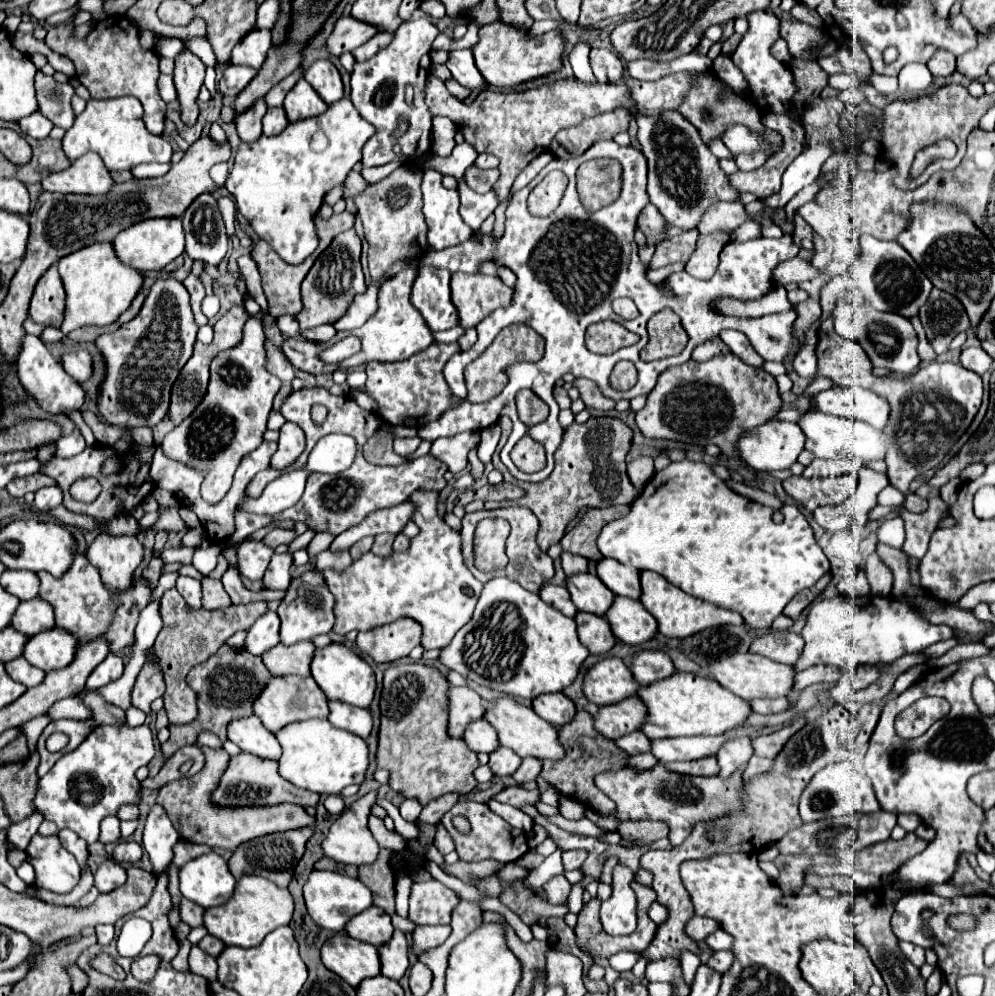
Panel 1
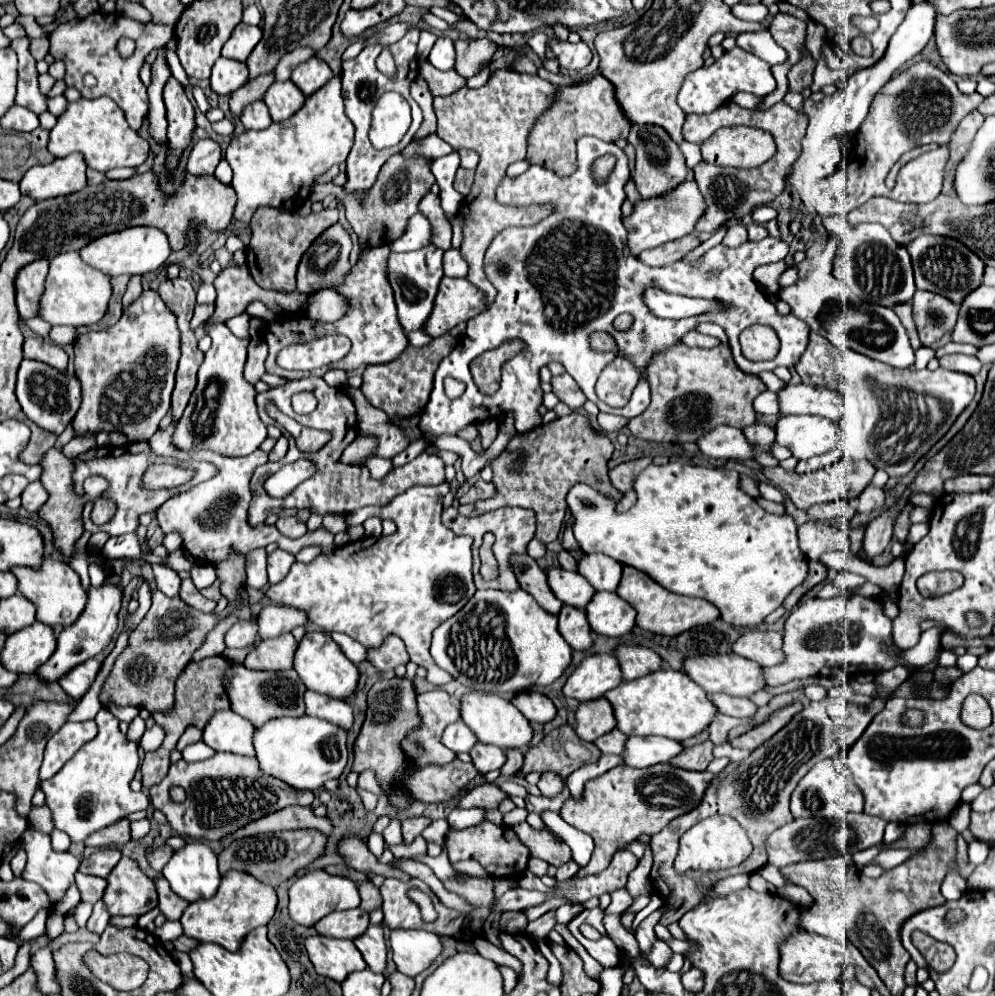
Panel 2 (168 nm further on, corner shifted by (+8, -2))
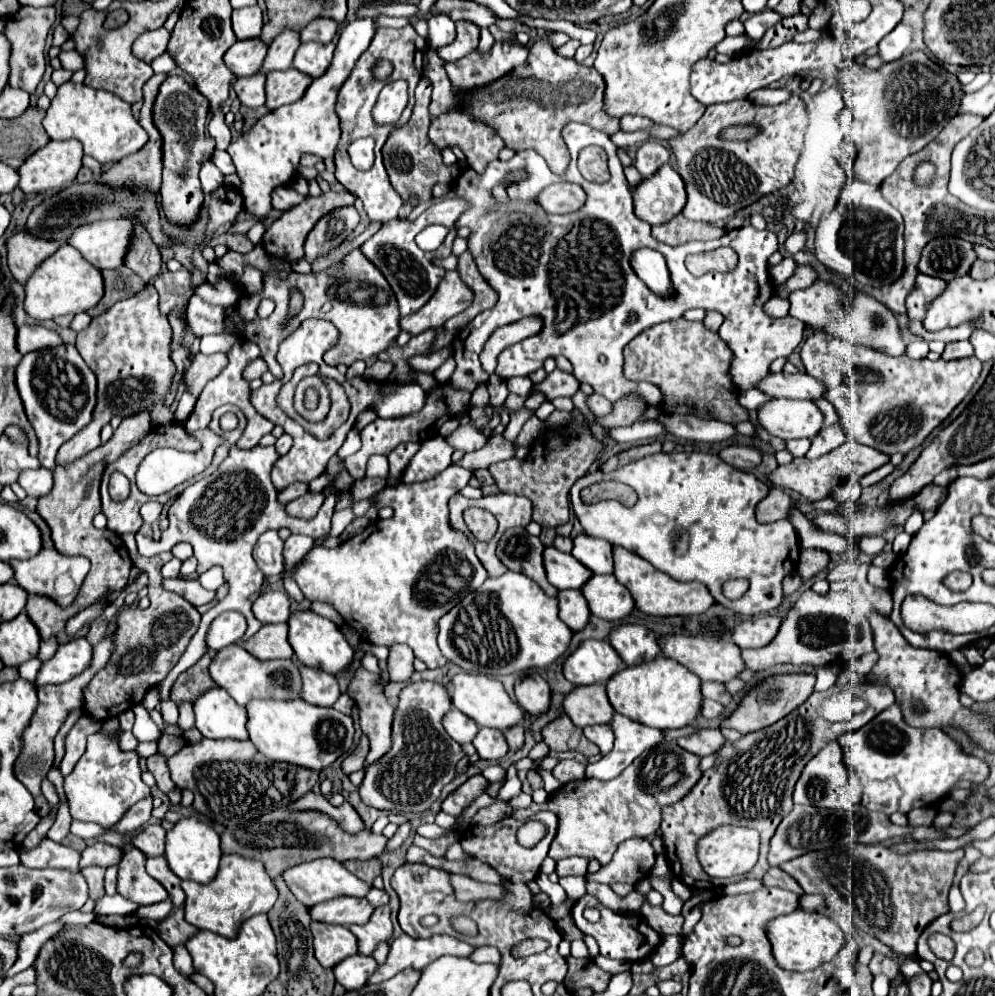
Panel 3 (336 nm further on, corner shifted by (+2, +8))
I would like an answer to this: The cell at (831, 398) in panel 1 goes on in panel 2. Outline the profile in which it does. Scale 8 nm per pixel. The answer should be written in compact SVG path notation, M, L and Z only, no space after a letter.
M788 384L778 392L778 398L782 414L816 414L834 422L844 416L844 398L836 390Z

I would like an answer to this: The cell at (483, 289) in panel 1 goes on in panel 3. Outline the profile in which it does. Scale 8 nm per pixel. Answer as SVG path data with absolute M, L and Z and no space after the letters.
M446 272L434 296L418 312L414 312L414 316L400 318L400 328L412 336L428 328L440 328L448 318L466 310L466 306L470 306L470 300L472 292L460 280L458 272Z

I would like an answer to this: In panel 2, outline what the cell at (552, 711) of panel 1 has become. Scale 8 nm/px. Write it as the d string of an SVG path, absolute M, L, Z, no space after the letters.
M520 692L512 698L512 704L530 720L530 722L540 722L546 724L554 720L556 716L556 706L552 700L540 692Z

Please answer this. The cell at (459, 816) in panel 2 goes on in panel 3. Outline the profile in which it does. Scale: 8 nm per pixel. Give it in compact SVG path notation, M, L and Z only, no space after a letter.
M320 858L320 860L312 860L312 862L302 862L298 866L292 866L288 868L284 874L282 874L284 882L288 884L290 892L306 906L314 906L314 904L320 904L320 902L326 902L326 900L332 900L332 898L338 898L338 896L356 896L356 898L362 898L366 896L366 892L370 890L370 886L366 882L362 882L360 878L356 878L354 874L350 874L342 862L334 860L334 858Z

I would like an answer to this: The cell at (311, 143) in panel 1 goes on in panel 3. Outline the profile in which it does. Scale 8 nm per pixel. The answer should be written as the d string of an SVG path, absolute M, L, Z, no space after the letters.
M356 18L348 22L344 30L340 32L330 68L310 84L306 94L294 104L268 112L252 126L250 132L244 132L234 144L228 146L228 154L232 156L236 174L242 180L240 194L244 198L244 208L248 212L260 218L270 212L270 192L276 186L284 186L292 182L302 154L314 154L318 158L332 158L334 148L340 140L340 122L334 110L338 90L342 82L348 78L356 60L370 46L374 34L376 34L374 18Z

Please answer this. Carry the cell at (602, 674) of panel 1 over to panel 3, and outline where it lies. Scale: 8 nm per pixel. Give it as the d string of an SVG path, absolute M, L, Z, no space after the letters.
M584 640L562 666L566 680L574 686L588 686L596 682L604 684L622 668L622 658L606 640Z

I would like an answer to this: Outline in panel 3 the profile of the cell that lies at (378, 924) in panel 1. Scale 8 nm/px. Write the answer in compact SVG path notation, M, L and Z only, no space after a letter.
M342 896L342 898L334 898L322 904L316 904L314 908L310 908L310 916L316 922L350 926L350 924L366 924L372 910L374 908L370 906L366 898Z

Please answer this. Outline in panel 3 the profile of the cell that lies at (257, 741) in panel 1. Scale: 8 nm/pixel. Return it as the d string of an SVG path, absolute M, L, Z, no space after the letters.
M210 688L204 696L194 700L196 728L204 738L234 738L246 740L246 708L238 706L236 700L224 688Z

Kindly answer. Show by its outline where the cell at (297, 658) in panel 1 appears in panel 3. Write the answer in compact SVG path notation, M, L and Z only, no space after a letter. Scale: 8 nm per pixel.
M266 624L258 634L244 642L244 648L258 660L272 658L292 658L292 648L288 644L288 626L286 624Z

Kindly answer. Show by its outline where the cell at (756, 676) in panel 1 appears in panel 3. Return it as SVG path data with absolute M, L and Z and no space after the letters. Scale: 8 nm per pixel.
M666 634L658 638L660 650L664 656L680 662L690 672L694 672L700 680L714 680L714 682L728 682L736 678L744 670L744 662L740 658L740 648L734 642L714 642L714 640L702 640L696 636L676 636Z

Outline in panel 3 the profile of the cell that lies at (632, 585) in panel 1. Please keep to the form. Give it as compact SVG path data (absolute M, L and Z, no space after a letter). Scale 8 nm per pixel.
M584 532L574 538L572 554L576 560L580 560L592 574L612 574L612 546L594 536L586 536Z

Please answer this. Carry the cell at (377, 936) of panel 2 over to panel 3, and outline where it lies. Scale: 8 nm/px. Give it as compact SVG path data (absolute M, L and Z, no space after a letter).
M378 906L374 908L374 914L366 924L352 924L350 932L358 938L358 952L360 954L372 954L372 950L382 942L390 940L392 936L392 920L390 920L390 908Z

